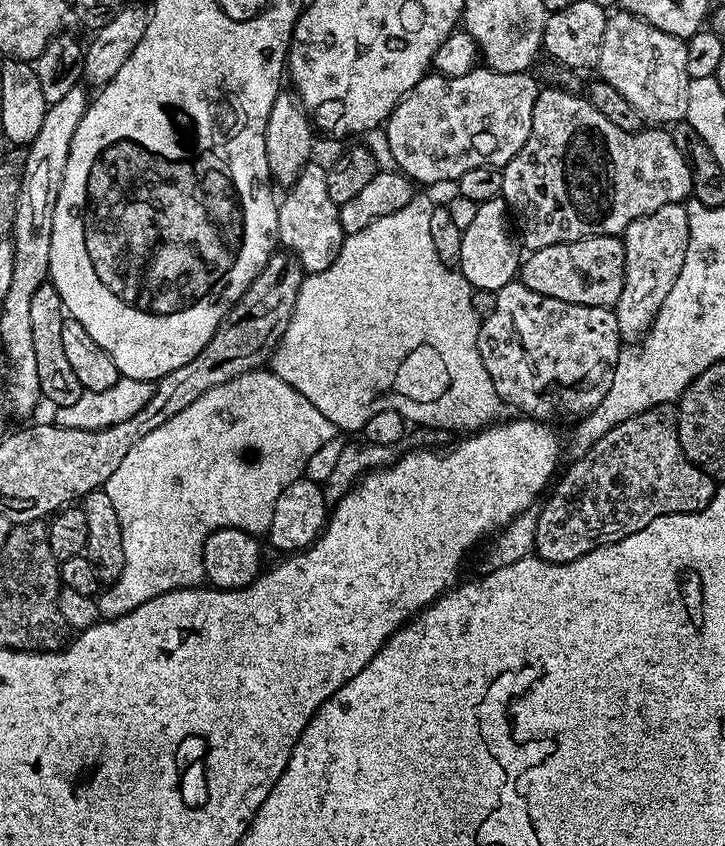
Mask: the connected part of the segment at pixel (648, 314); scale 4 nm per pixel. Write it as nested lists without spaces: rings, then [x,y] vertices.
[[[683,203],[658,206],[654,214],[646,214],[622,234],[624,241],[624,281],[622,294],[614,306],[621,341],[639,341],[656,320],[670,286],[678,279],[678,270],[686,262],[686,246],[690,238],[688,210]]]

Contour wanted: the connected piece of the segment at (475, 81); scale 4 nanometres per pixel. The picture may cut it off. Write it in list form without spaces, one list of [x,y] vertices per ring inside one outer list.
[[[478,66],[470,74],[462,74],[462,78],[445,78],[444,76],[435,74],[424,76],[407,94],[401,96],[400,101],[396,103],[396,109],[389,114],[386,123],[383,125],[384,133],[386,134],[386,142],[390,144],[390,154],[394,154],[396,168],[417,185],[440,184],[443,180],[452,180],[452,182],[456,182],[459,181],[462,174],[466,174],[466,170],[474,170],[474,166],[493,164],[496,168],[503,169],[504,165],[509,164],[514,158],[514,154],[518,154],[518,150],[522,150],[526,138],[530,138],[537,91],[538,83],[536,84],[536,80],[532,77],[532,74],[528,72],[502,74],[487,66]]]

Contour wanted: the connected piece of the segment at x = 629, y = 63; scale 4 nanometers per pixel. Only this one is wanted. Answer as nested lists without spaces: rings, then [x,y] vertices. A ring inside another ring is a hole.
[[[623,10],[613,11],[606,22],[606,34],[602,34],[602,54],[598,65],[599,79],[610,82],[618,90],[620,99],[630,102],[634,110],[643,114],[645,121],[668,126],[686,117],[688,75],[686,74],[686,43],[676,36],[666,34],[647,24],[642,18]]]

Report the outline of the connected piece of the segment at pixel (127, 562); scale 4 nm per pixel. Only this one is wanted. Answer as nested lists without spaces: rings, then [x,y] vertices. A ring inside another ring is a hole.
[[[257,370],[238,374],[238,378],[230,378],[230,382],[222,382],[222,386],[214,386],[210,390],[206,390],[206,394],[202,394],[202,398],[194,398],[194,402],[190,402],[190,406],[186,406],[186,410],[174,414],[174,418],[170,418],[161,428],[150,430],[150,434],[138,438],[138,442],[134,442],[134,446],[130,446],[126,458],[122,458],[118,470],[114,470],[114,474],[110,474],[110,478],[104,483],[102,489],[106,494],[110,494],[110,502],[118,514],[118,526],[122,526],[124,561],[122,562],[122,574],[118,574],[118,578],[111,581],[95,597],[101,617],[113,620],[119,616],[130,614],[130,610],[142,606],[142,602],[146,602],[150,598],[158,598],[158,594],[173,592],[176,588],[194,588],[203,585],[206,580],[203,570],[203,544],[206,542],[207,536],[211,532],[218,531],[219,528],[240,528],[242,531],[253,534],[267,533],[268,527],[271,526],[271,519],[274,517],[274,504],[278,499],[278,494],[282,493],[288,483],[302,476],[310,456],[337,434],[338,429],[332,425],[330,418],[324,417],[311,402],[306,402],[306,398],[302,398],[302,394],[298,394],[298,390],[294,390],[294,386],[282,382],[282,378],[278,378],[271,370]]]

